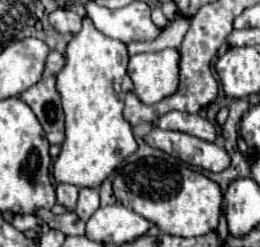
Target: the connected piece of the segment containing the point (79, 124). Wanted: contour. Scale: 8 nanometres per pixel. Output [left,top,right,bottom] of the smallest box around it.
[53,16,137,188]

